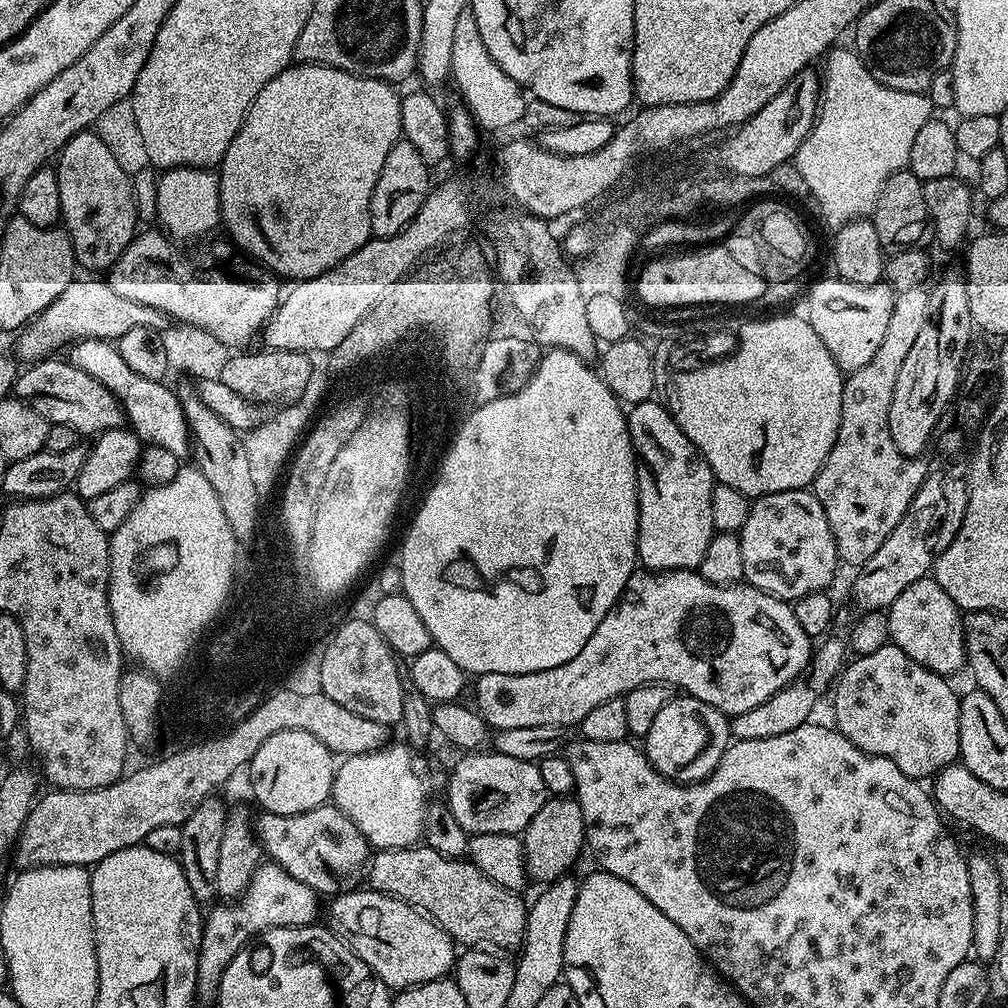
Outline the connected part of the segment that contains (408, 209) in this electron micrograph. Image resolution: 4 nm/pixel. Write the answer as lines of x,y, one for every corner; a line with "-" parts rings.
397,140
390,154
386,154
386,162
382,162
382,174
378,174
378,182
370,198
373,237
396,236
416,217
430,191
428,172
430,165
422,158
422,154
418,154
408,140

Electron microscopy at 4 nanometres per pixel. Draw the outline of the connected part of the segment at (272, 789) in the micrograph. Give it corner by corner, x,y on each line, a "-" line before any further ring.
282,730
258,746
258,754
250,761
251,768
252,792
263,811
302,814
329,803
337,765
334,754
314,734
306,734
306,730

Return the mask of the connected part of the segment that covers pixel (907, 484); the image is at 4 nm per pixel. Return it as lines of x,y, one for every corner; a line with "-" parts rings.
927,287
902,290
895,293
895,298
882,346
878,346
874,358
870,358
862,370
847,373
838,438
814,481
814,491
818,502
822,502
822,510
826,510
826,522
830,522
840,560
853,566
874,558
878,546
890,538
890,530
902,522
914,494
918,494
930,471
923,459
903,456
898,446
894,446
894,438
890,438
890,398
894,398
894,382
906,354
910,354
922,331
922,322
926,322
930,292

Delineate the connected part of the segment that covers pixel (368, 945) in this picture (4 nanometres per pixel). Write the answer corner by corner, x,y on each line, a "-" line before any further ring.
371,890
341,892
326,904
327,927
335,932
352,952
390,990
413,988
426,982
445,979
455,969
458,948
446,930
406,902

